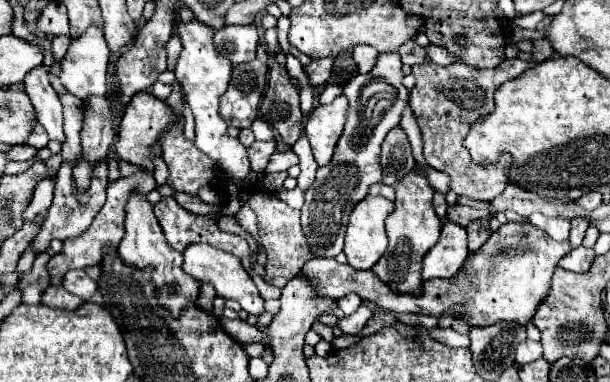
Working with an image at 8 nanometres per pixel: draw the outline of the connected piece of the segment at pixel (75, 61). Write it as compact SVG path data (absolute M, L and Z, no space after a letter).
M89 26L85 34L81 34L69 44L65 58L61 60L59 80L71 94L75 94L81 100L91 94L105 96L107 94L107 66L109 66L109 48L103 38L103 30L99 26Z

